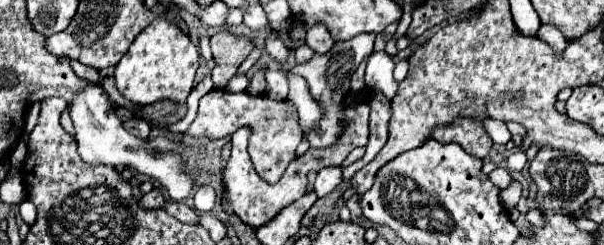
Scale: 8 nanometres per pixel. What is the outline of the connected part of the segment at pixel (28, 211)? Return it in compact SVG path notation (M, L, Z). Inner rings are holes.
M24 200L20 204L20 216L28 226L32 226L36 222L36 206L30 200Z

